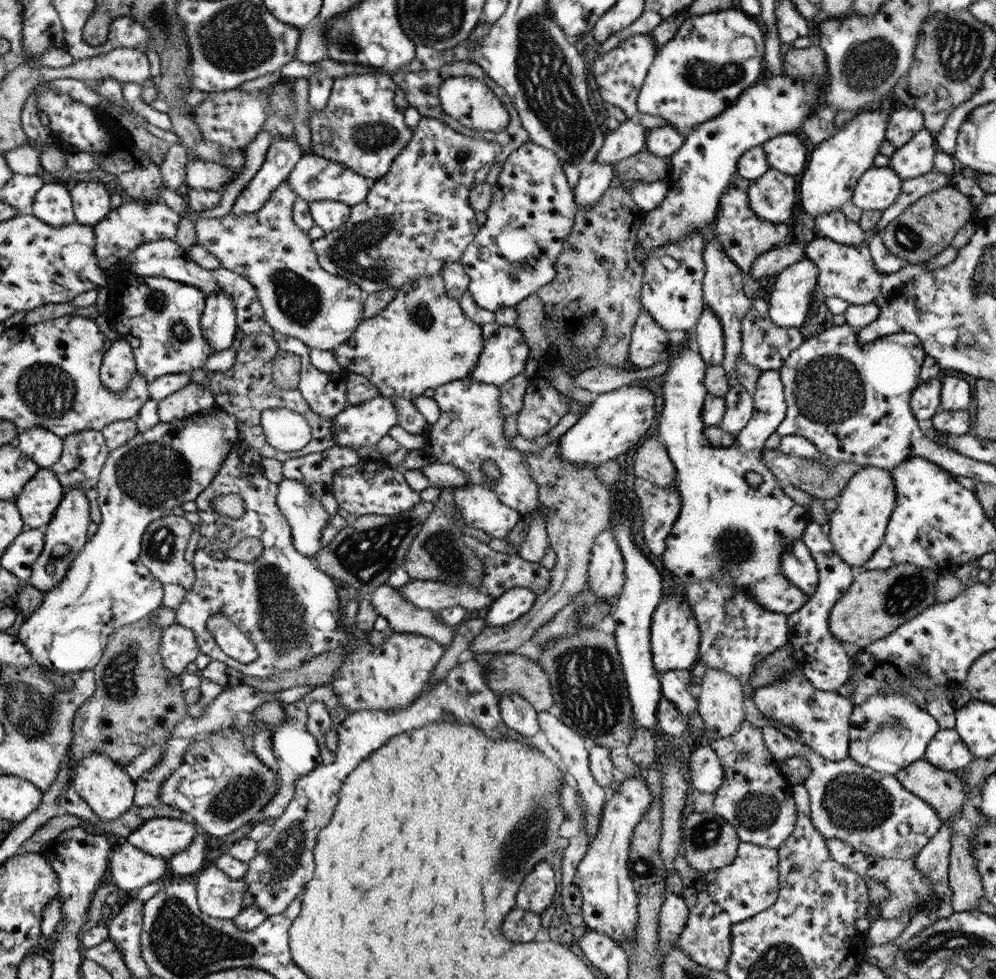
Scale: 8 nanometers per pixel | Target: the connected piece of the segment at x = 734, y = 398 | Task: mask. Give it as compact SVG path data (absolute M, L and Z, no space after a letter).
M735 384L725 396L726 410L719 427L730 434L737 435L751 419L753 395L742 385Z

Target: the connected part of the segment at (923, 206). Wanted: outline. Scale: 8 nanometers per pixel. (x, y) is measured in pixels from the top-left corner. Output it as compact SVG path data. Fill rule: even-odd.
M944 186L926 194L920 200L910 204L898 218L892 220L883 230L884 246L904 262L917 265L926 263L938 253L951 246L958 231L970 220L976 220L976 209L962 192L950 186Z

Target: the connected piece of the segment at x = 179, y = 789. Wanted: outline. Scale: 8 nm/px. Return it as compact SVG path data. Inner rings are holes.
M232 725L227 728L222 726L218 730L209 731L200 739L195 739L183 758L183 765L170 774L164 785L160 787L158 793L160 802L169 808L174 807L186 813L190 820L195 820L204 828L207 836L212 837L226 837L248 820L259 817L260 812L281 790L281 782L278 778L278 769L270 768L256 755L256 752L250 753L244 747L245 737L244 733L234 729Z

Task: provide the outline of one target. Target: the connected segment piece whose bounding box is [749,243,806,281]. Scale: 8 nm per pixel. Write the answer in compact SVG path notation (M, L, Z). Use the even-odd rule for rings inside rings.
M795 243L784 244L783 248L774 247L757 256L749 272L756 281L764 280L766 276L776 276L791 264L806 258L805 253L806 246L802 248Z

